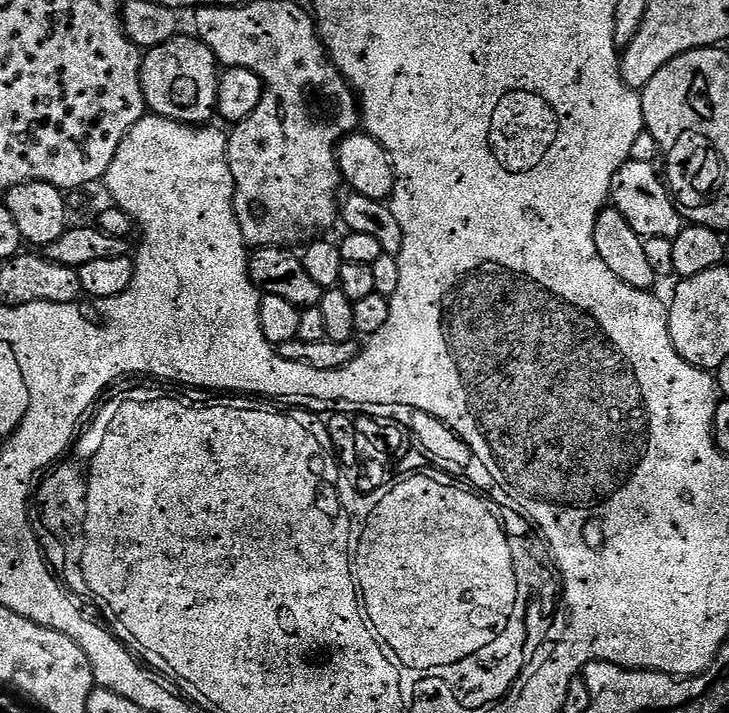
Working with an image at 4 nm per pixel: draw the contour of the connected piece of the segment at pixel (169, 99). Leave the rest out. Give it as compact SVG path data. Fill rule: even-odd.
M176 35L162 46L154 46L143 53L140 61L140 81L144 103L157 116L176 120L180 124L204 126L211 116L217 115L216 99L219 98L221 65L216 55L195 35Z

